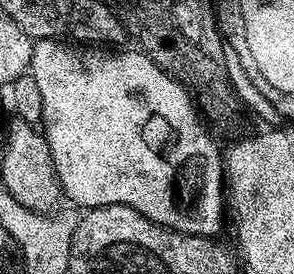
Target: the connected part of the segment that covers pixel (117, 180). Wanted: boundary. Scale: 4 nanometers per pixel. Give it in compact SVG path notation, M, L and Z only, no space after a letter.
M37 39L31 44L30 54L28 56L28 71L32 75L35 84L38 85L38 93L42 97L42 111L40 113L40 123L42 124L42 134L44 139L48 142L48 148L50 149L50 157L52 158L52 164L56 170L56 176L60 182L60 189L65 200L73 199L74 202L80 206L80 209L87 209L90 207L101 207L102 205L110 205L111 203L117 203L118 205L126 205L130 209L134 209L138 213L142 213L148 218L151 223L157 223L163 227L170 227L173 231L181 231L182 233L190 233L191 235L207 235L209 237L216 237L224 230L224 225L220 221L220 191L219 191L219 163L216 160L216 152L212 149L212 145L208 142L208 139L204 138L204 134L200 131L196 125L196 121L193 118L191 108L188 105L188 101L181 94L180 88L176 87L175 83L169 83L168 79L164 78L164 75L160 71L156 71L155 67L152 67L148 63L148 58L144 56L143 51L139 49L132 49L133 51L108 51L112 49L105 49L100 45L77 45L72 41L61 41L58 39Z

